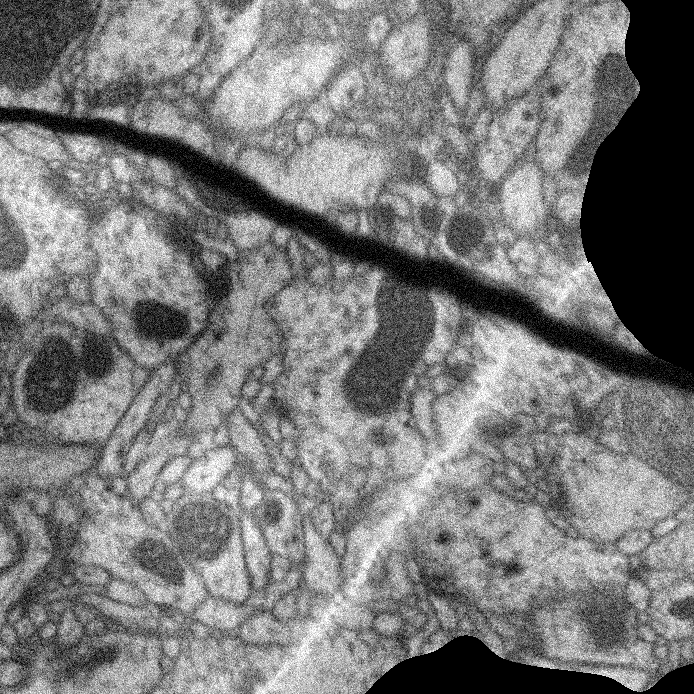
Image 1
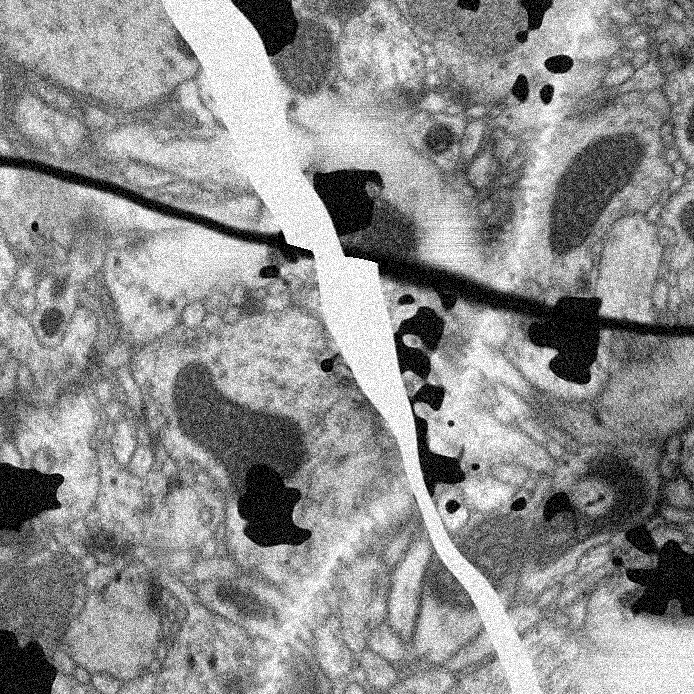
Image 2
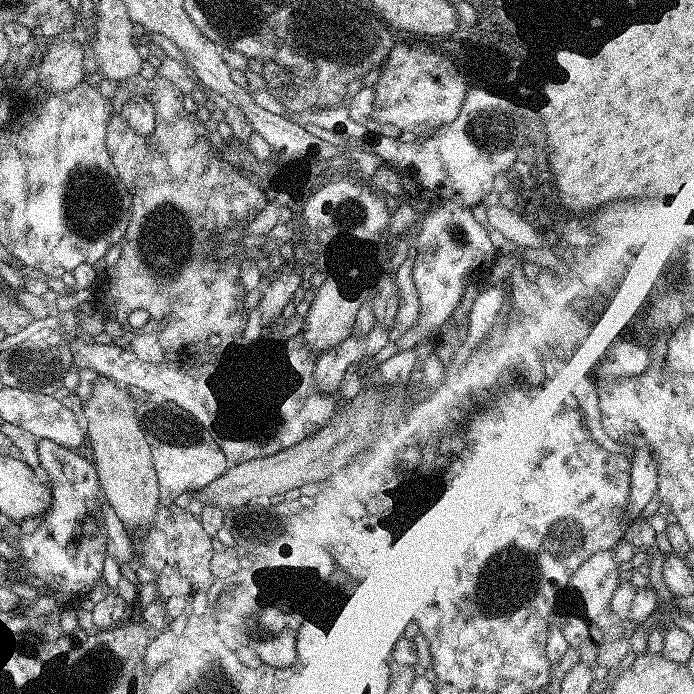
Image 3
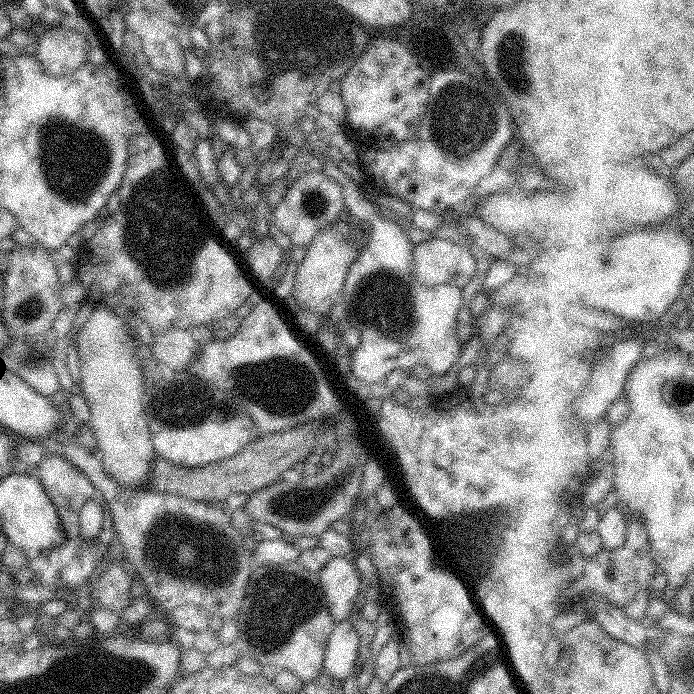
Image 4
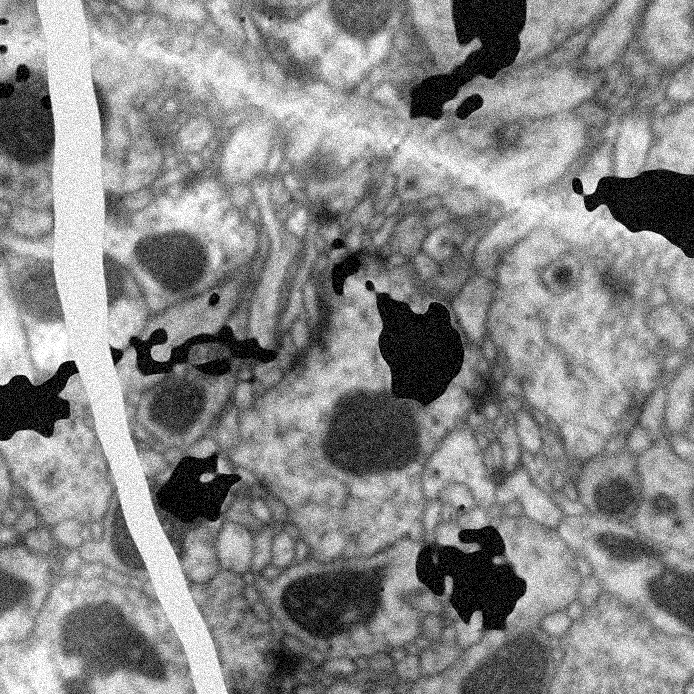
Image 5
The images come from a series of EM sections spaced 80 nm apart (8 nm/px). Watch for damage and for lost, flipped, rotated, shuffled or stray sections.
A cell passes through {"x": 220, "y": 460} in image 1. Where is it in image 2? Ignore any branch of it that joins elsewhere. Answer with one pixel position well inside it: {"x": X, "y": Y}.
{"x": 482, "y": 494}

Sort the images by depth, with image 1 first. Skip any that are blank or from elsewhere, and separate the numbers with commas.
1, 2, 4, 5, 3

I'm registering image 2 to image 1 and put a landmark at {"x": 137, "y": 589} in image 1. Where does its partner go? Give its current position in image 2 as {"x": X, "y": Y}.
{"x": 585, "y": 561}

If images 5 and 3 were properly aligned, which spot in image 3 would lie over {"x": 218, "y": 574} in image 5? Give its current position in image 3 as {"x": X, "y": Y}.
{"x": 291, "y": 662}

